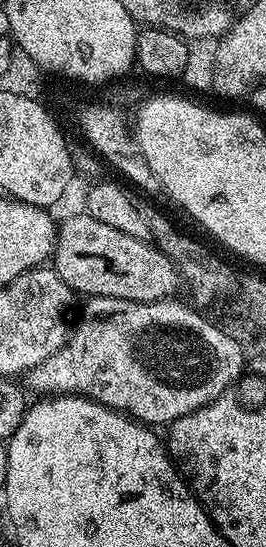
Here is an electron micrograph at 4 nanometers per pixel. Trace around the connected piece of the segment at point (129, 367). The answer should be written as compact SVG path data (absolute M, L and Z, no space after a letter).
M86 298L81 320L72 324L64 345L51 353L47 361L27 372L28 390L38 391L36 394L41 397L83 395L146 425L168 425L179 417L187 417L187 413L195 413L195 409L215 401L215 397L241 378L247 367L247 358L241 352L242 344L221 330L212 319L206 319L188 302L177 302L176 298L160 299L154 303Z

